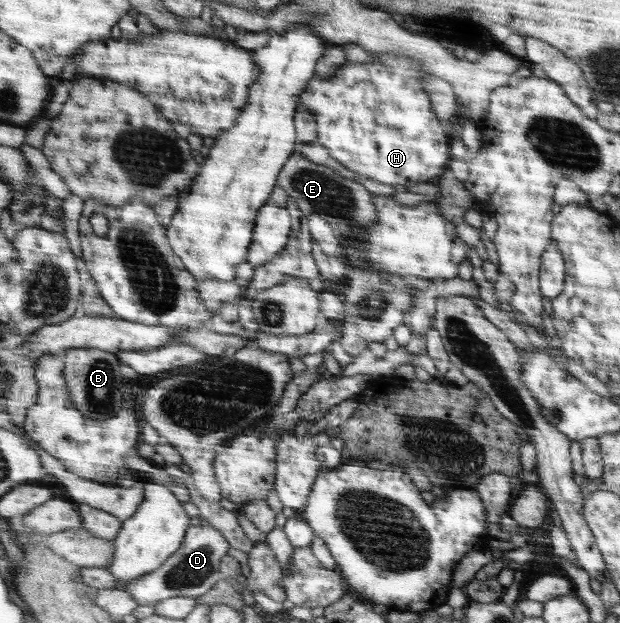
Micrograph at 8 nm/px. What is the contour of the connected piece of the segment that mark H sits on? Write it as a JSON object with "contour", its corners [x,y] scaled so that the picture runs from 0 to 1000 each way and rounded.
{"contour":[[[598,83],[595,88],[603,91],[597,103],[569,103],[560,96],[537,124],[506,120],[484,151],[481,173],[492,169],[510,189],[510,225],[565,274],[623,297],[656,299],[706,284],[726,255],[723,226],[713,201],[700,188],[690,149],[681,146],[681,114],[668,104],[671,98],[653,88]]]}

